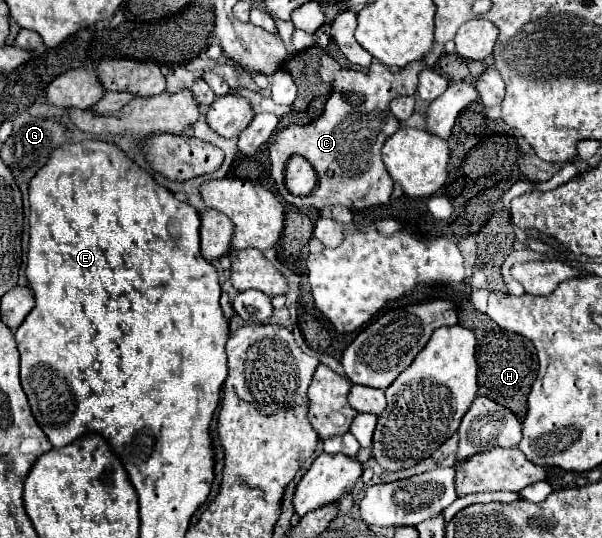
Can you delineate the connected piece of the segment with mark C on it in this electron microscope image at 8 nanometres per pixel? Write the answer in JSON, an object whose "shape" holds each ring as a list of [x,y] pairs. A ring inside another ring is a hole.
{"shape":[[[323,54],[319,74],[321,80],[333,88],[329,100],[325,102],[323,116],[307,126],[289,126],[277,132],[275,142],[269,146],[271,178],[275,180],[279,194],[297,208],[313,206],[321,210],[325,206],[341,204],[349,210],[363,210],[389,204],[393,180],[383,166],[381,146],[391,134],[399,130],[399,120],[393,118],[389,102],[397,96],[413,96],[417,92],[417,76],[425,68],[425,60],[415,60],[397,72],[391,72],[383,64],[371,64],[369,72],[365,74],[361,70],[339,68],[333,56]],[[293,154],[303,156],[319,176],[319,186],[311,196],[293,196],[285,188],[285,164]],[[327,170],[335,170],[335,174],[327,178]]]}

